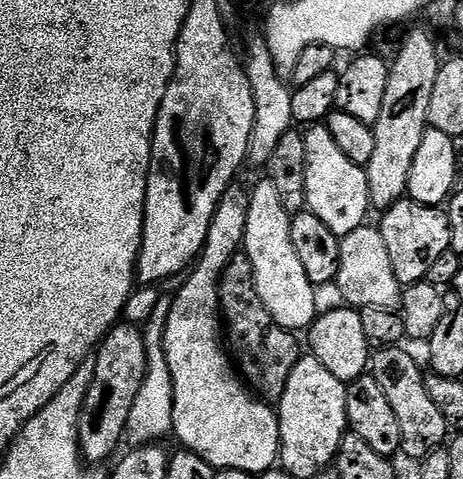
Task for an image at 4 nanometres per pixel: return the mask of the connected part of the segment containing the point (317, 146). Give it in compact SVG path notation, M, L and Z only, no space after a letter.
M327 124L313 125L304 133L306 143L307 212L318 215L334 235L343 239L369 220L368 174L365 166L354 163L338 147Z

